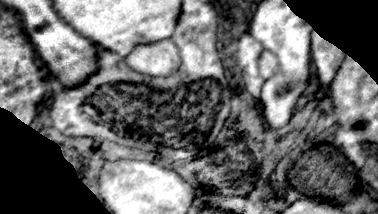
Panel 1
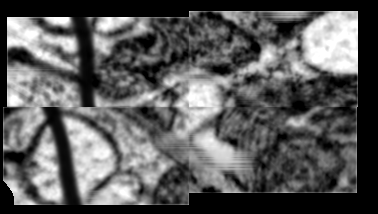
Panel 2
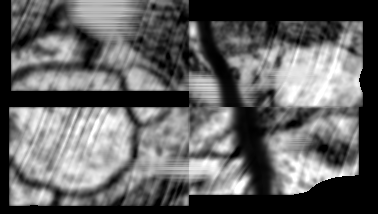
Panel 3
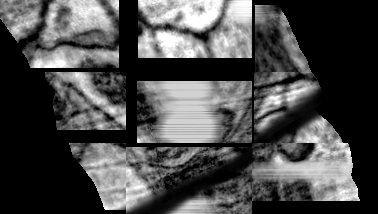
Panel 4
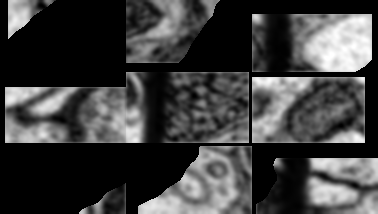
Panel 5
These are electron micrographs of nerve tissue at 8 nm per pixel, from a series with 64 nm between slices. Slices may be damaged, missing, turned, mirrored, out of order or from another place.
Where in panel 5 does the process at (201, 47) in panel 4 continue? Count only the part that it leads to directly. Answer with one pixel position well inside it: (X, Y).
(314, 191)

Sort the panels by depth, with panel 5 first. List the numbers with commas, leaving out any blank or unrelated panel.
5, 3, 1, 2, 4

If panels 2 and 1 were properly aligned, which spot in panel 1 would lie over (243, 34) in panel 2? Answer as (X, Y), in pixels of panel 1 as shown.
(257, 174)

